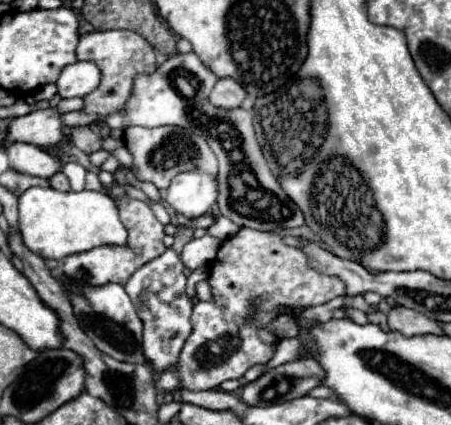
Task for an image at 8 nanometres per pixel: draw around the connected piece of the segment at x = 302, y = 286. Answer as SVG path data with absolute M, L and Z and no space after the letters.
M247 227L223 241L209 265L207 281L213 299L195 303L193 333L179 355L179 369L171 367L159 377L159 391L173 393L181 387L191 391L217 389L227 379L239 379L249 367L267 363L273 357L275 349L263 343L257 331L267 329L285 307L309 309L345 295L345 283L339 277L315 271L305 253L285 245L281 235Z

